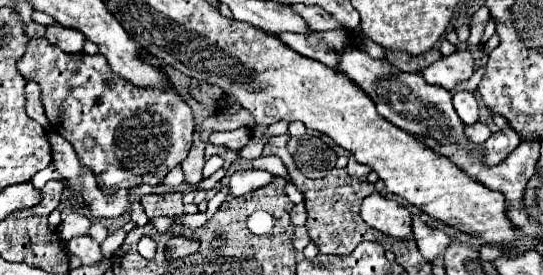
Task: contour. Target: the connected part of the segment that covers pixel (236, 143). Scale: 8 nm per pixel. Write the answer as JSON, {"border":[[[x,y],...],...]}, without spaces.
{"border":[[[243,127],[243,129],[237,129],[237,131],[213,133],[213,135],[209,137],[209,141],[215,143],[215,145],[225,145],[225,147],[229,147],[229,149],[239,151],[239,149],[249,141],[249,137],[251,137],[251,131]]]}

